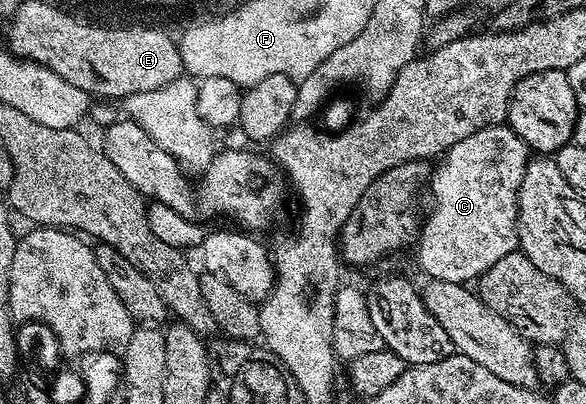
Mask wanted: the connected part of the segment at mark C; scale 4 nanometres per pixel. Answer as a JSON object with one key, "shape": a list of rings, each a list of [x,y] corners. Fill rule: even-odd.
{"shape":[[[490,124],[480,128],[471,134],[471,138],[455,142],[455,146],[444,153],[440,161],[442,164],[432,169],[427,184],[427,189],[433,195],[433,209],[421,228],[421,237],[417,236],[415,240],[417,264],[426,272],[429,280],[468,285],[480,278],[488,268],[495,266],[499,258],[507,258],[507,254],[518,251],[517,195],[530,159],[529,145],[505,124]]]}

